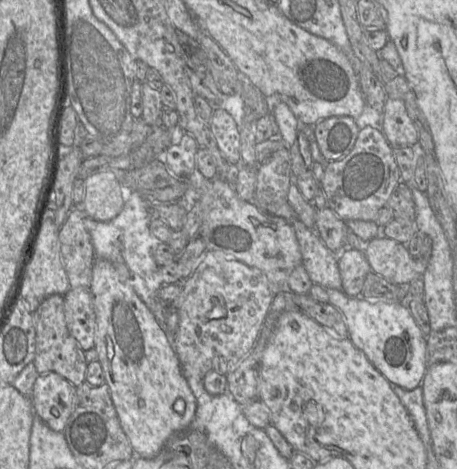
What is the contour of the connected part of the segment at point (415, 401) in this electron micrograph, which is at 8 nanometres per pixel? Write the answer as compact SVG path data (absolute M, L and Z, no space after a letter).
M393 383L388 384L411 416L427 452L427 448L432 448L433 445L423 402L422 386L420 385L412 390L407 390Z

